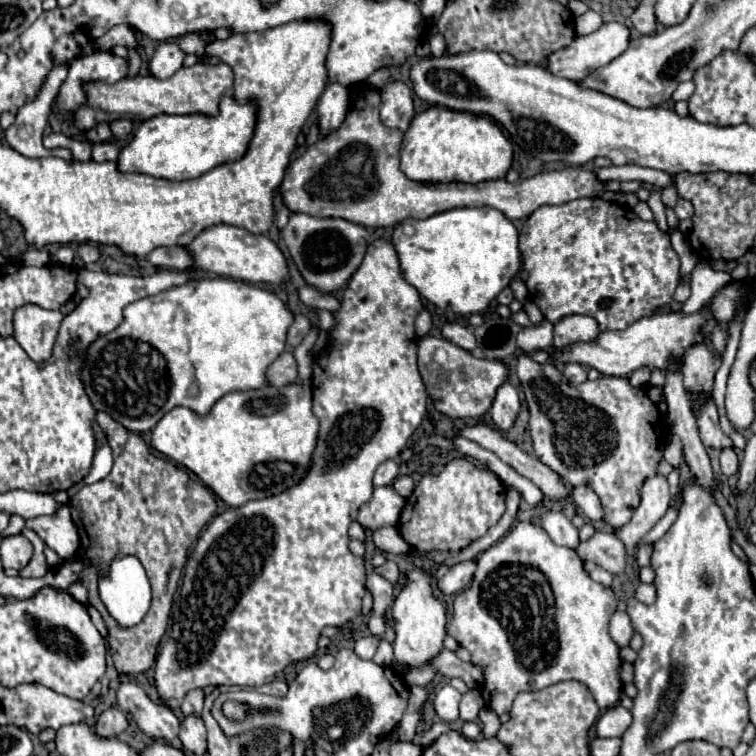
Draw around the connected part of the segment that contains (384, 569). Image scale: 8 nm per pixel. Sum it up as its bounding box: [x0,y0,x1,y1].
[378,560,400,586]

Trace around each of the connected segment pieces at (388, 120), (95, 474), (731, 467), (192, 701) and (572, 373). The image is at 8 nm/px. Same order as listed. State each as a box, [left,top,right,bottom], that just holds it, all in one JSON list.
[[380,82,414,132],[82,446,114,484],[720,450,738,476],[182,688,204,716],[562,364,586,384]]

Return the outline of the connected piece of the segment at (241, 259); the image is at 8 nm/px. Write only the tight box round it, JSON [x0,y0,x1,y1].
[188,224,290,284]

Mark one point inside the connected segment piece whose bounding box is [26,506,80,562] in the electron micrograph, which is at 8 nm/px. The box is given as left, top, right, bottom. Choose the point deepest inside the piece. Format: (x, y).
(58, 531)

